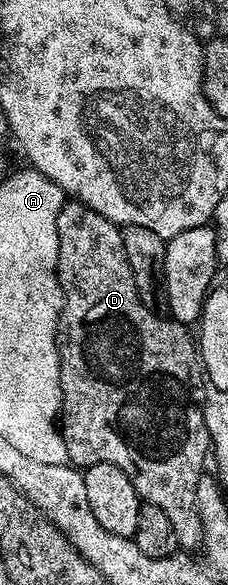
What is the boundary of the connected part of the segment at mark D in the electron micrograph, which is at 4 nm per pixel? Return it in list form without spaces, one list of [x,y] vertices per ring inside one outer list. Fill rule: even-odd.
[[[67,201],[57,217],[57,241],[59,242],[59,286],[63,289],[63,308],[59,314],[57,342],[59,344],[59,384],[63,401],[61,404],[61,434],[65,441],[68,460],[80,469],[86,469],[98,463],[117,465],[121,473],[133,481],[133,489],[137,489],[143,503],[157,505],[169,517],[173,525],[173,533],[177,533],[180,548],[195,549],[203,542],[203,526],[197,509],[197,481],[204,474],[203,462],[208,462],[211,434],[207,432],[207,420],[203,416],[205,402],[205,372],[201,362],[197,339],[189,332],[188,324],[178,323],[174,317],[164,317],[148,309],[137,293],[137,285],[133,277],[133,269],[129,265],[129,257],[125,253],[125,241],[122,230],[109,222],[101,213],[89,209],[84,203]]]

